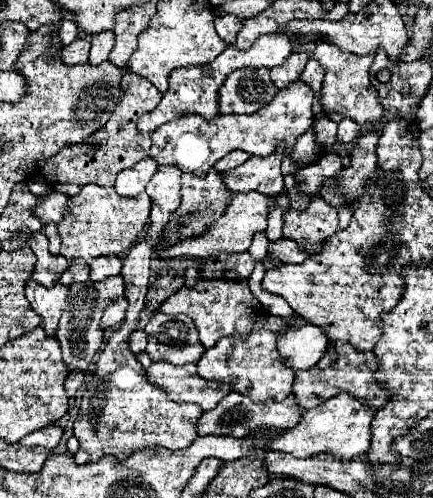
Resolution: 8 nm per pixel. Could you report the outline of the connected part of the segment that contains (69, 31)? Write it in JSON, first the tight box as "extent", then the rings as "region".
{"extent":[58,20,78,46],"region":[[[62,20],[62,26],[60,26],[58,36],[60,36],[62,44],[68,46],[70,42],[74,42],[78,38],[78,26],[72,20]]]}

